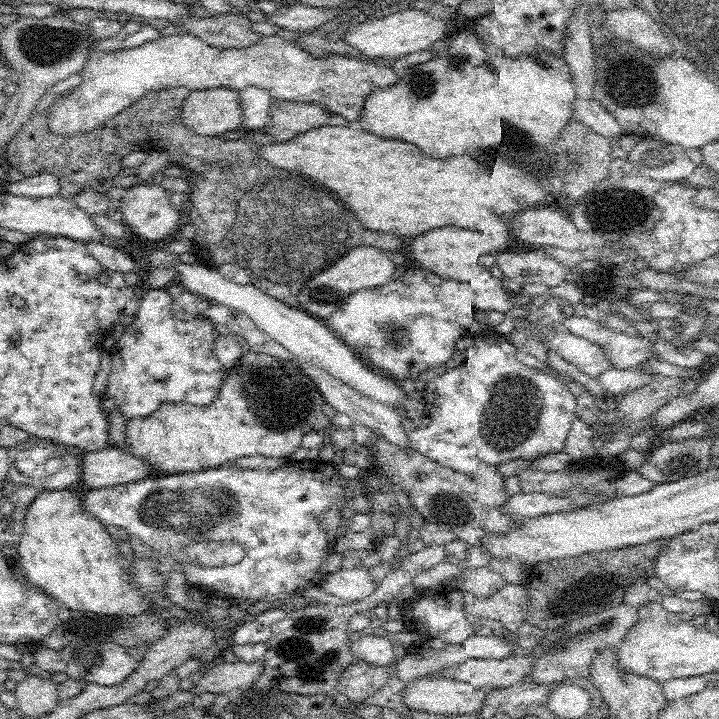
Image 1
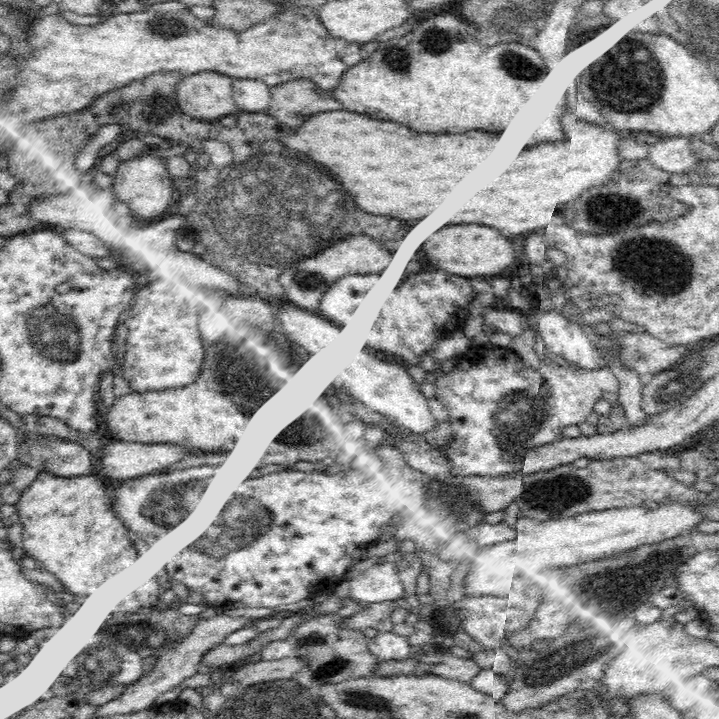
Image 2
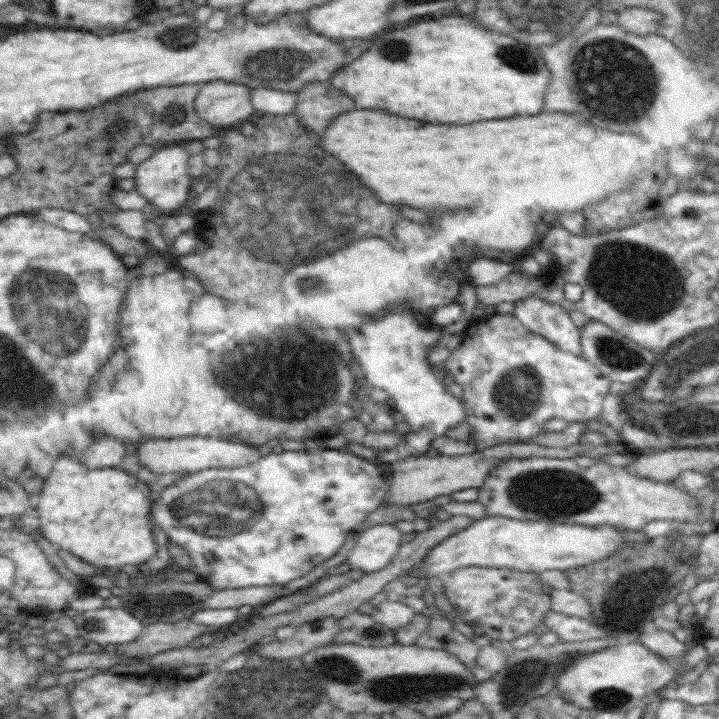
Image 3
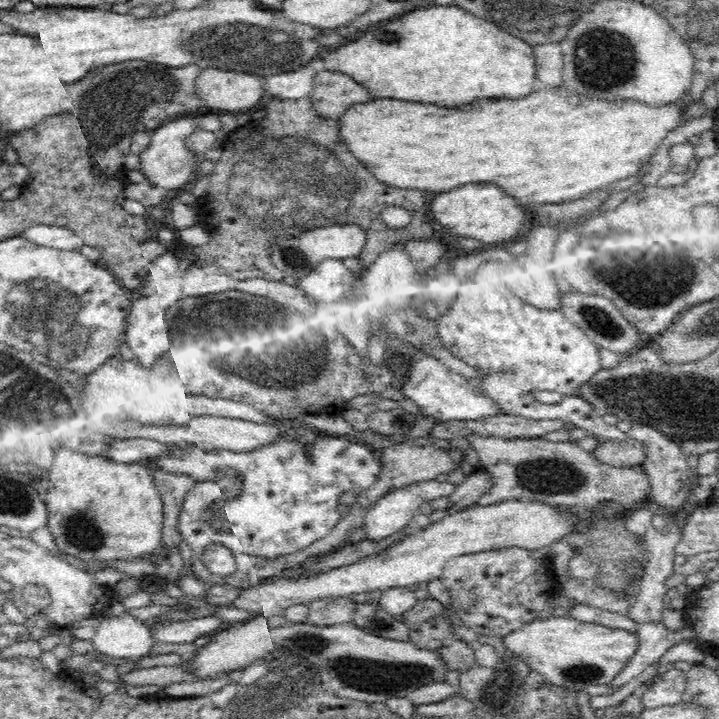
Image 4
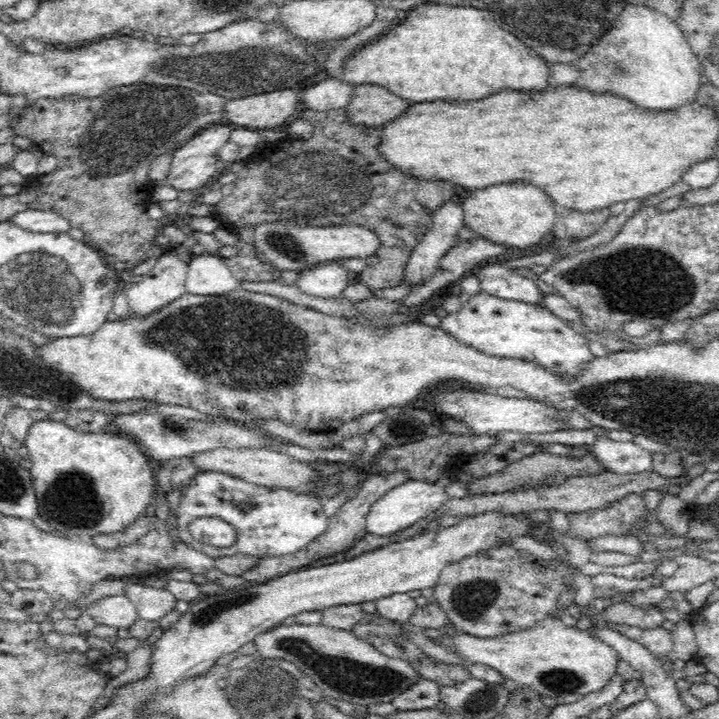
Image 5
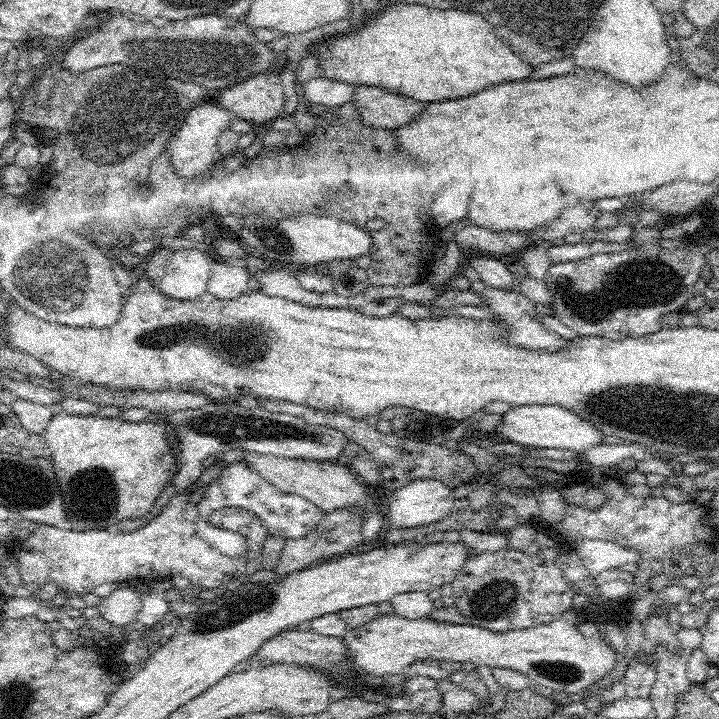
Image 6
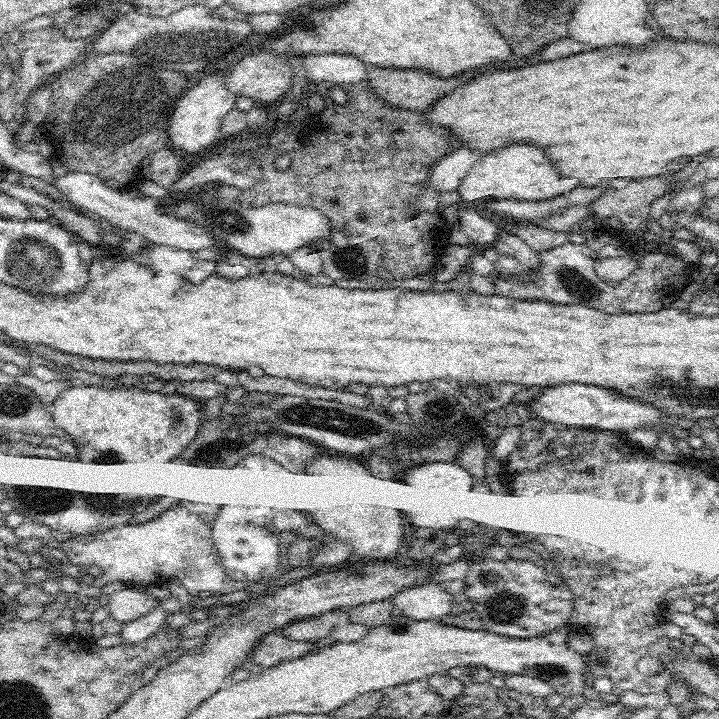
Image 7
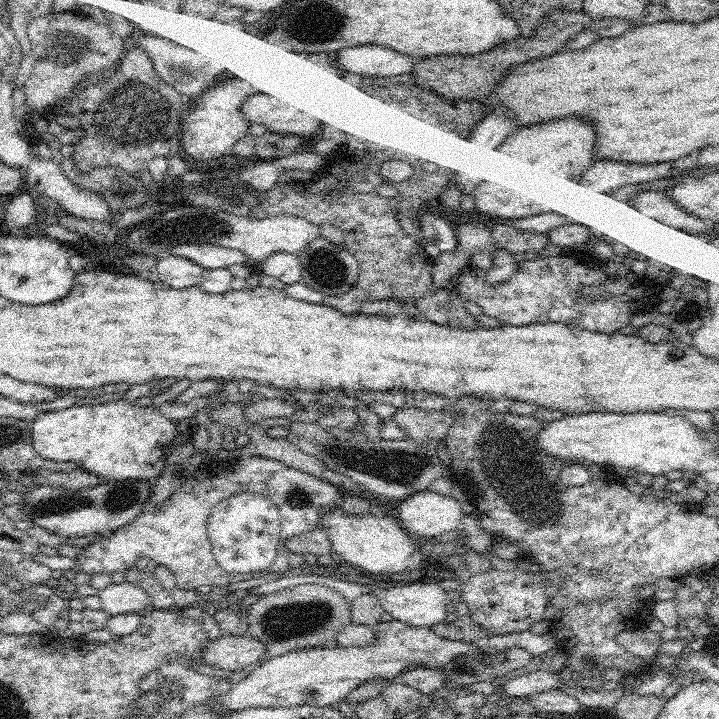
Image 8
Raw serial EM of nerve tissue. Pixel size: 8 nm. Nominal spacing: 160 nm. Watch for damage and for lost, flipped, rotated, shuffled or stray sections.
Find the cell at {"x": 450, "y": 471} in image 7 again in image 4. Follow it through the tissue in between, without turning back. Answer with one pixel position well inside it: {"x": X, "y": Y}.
{"x": 392, "y": 512}

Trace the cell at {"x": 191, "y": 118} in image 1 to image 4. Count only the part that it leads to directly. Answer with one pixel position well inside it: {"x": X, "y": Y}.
{"x": 234, "y": 92}

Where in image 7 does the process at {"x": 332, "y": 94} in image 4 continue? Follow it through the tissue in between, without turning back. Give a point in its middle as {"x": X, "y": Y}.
{"x": 416, "y": 89}

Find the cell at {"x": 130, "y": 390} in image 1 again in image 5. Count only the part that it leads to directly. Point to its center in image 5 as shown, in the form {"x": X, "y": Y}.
{"x": 166, "y": 281}

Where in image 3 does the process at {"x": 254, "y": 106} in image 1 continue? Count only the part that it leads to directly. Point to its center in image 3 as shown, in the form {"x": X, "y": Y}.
{"x": 269, "y": 102}

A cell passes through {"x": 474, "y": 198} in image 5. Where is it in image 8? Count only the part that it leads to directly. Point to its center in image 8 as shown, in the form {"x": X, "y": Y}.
{"x": 544, "y": 157}

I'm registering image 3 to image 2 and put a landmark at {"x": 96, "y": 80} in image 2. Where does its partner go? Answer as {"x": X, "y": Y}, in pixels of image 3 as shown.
{"x": 112, "y": 93}

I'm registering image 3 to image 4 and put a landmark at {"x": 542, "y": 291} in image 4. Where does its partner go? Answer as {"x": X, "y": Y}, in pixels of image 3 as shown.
{"x": 545, "y": 308}

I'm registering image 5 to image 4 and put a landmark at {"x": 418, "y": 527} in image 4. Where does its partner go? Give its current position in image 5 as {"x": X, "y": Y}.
{"x": 413, "y": 537}

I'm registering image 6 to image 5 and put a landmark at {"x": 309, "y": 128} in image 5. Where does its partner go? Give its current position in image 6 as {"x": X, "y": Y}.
{"x": 295, "y": 127}

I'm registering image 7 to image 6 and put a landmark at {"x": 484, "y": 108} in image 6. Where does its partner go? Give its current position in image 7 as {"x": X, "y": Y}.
{"x": 480, "y": 98}

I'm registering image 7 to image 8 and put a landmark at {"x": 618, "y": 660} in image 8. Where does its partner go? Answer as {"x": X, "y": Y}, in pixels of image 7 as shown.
{"x": 632, "y": 662}

